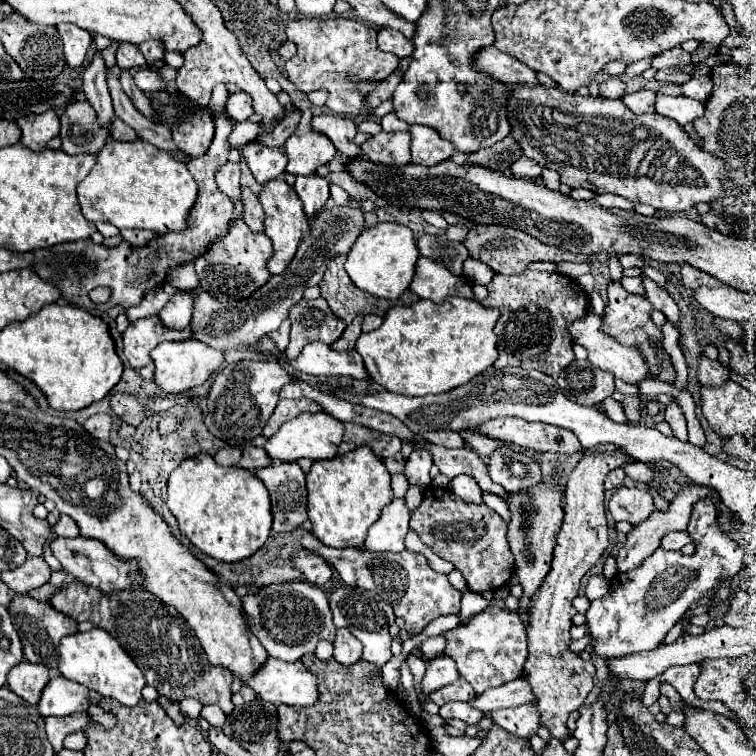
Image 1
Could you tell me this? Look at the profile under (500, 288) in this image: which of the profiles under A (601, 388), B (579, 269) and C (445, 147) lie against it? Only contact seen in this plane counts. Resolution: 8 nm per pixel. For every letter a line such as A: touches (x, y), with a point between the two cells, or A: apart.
A: touches (565, 367)
B: touches (565, 275)
C: apart

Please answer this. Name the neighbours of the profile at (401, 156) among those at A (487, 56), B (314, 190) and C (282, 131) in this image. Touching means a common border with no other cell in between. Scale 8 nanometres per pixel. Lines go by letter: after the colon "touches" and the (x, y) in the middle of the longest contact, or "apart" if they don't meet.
A: apart
B: apart
C: apart

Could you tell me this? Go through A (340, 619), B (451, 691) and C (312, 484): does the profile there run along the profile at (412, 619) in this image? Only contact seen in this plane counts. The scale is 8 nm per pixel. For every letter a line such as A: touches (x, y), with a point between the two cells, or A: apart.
A: touches (375, 593)
B: apart
C: touches (328, 545)

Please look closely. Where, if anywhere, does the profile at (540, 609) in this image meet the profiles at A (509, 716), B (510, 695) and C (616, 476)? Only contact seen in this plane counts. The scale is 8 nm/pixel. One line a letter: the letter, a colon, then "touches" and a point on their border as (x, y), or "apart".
A: touches (538, 713)
B: touches (531, 687)
C: touches (607, 474)

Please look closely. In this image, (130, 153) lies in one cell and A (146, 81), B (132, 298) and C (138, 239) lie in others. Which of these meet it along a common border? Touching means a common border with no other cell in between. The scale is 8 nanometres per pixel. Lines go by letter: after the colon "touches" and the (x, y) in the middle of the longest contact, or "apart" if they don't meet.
A: apart
B: touches (191, 208)
C: touches (140, 229)

